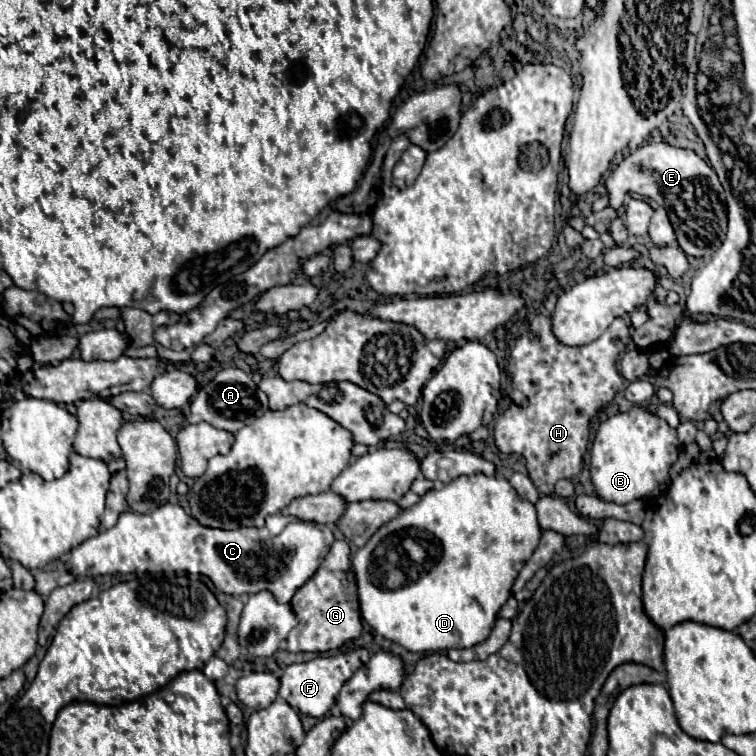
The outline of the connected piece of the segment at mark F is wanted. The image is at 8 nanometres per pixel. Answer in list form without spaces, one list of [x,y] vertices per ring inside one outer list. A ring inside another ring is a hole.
[[[360,648],[348,654],[340,654],[340,656],[330,656],[330,658],[314,658],[310,662],[302,662],[302,664],[292,664],[284,670],[284,676],[280,678],[282,686],[280,686],[280,696],[298,712],[306,714],[306,716],[314,716],[314,718],[322,718],[330,706],[338,700],[340,688],[352,678],[352,674],[366,662],[368,650]]]

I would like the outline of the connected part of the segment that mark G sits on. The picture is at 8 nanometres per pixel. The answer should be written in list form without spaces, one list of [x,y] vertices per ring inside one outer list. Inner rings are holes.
[[[334,540],[326,560],[318,572],[294,594],[290,602],[298,616],[298,626],[290,630],[286,640],[288,652],[328,652],[340,648],[346,640],[354,640],[362,634],[360,604],[356,592],[356,576],[350,564],[350,546],[346,540]]]

